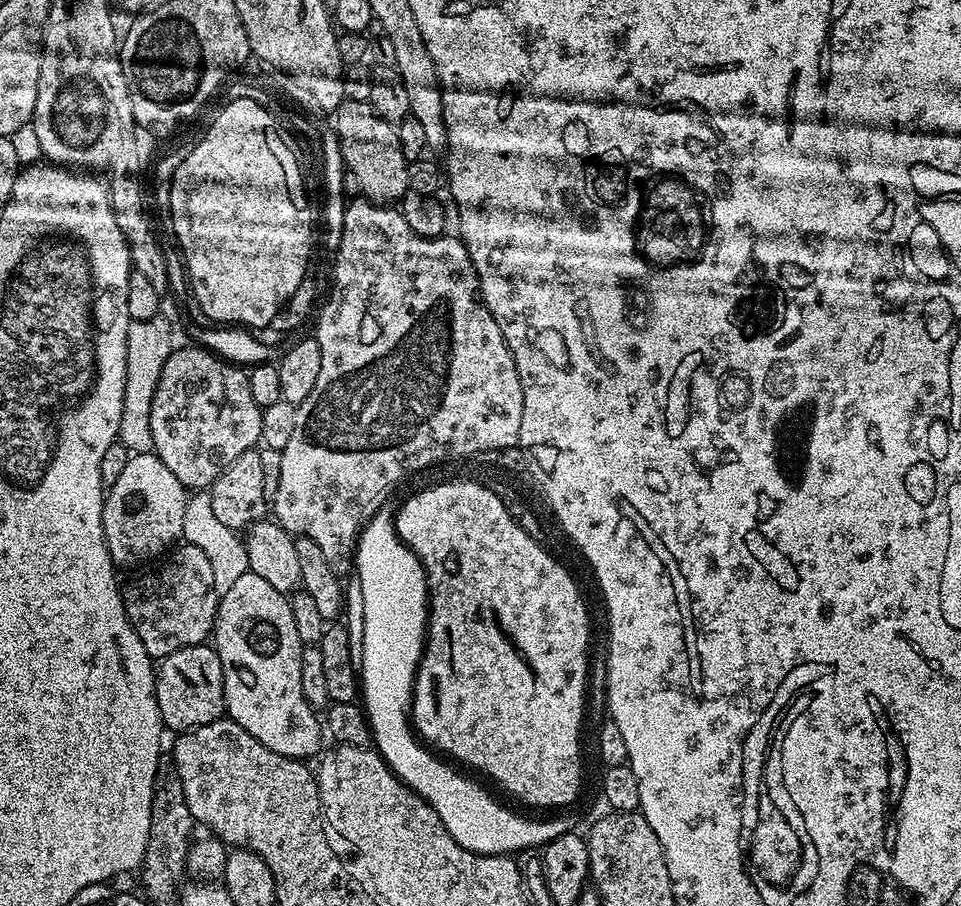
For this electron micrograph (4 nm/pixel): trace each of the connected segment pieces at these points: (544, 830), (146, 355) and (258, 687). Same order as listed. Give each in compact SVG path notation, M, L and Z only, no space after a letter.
M388 506L381 508L370 523L364 525L354 557L354 572L360 575L360 600L364 603L364 645L358 648L358 668L362 673L362 707L368 713L373 741L384 740L378 745L380 755L391 763L392 771L404 784L434 809L451 836L464 849L484 855L509 855L518 854L522 849L543 847L560 834L573 831L577 827L575 818L564 812L550 820L534 820L500 806L480 785L462 773L455 772L451 763L443 759L435 760L431 756L433 753L421 743L417 733L410 727L412 686L416 678L416 665L424 650L428 623L428 577L424 574L420 559L396 532L396 517L393 509L390 509Z
M158 314L149 320L132 320L128 325L128 349L126 350L126 394L122 406L119 443L125 444L129 453L152 452L152 434L150 432L150 410L162 374L166 358L174 351L172 344L173 321Z
M256 572L242 574L220 596L214 647L222 662L227 719L238 722L246 734L254 734L274 754L301 762L307 761L307 756L315 757L321 751L322 720L302 694L305 645L300 643L298 626L294 626L289 597L258 578Z

